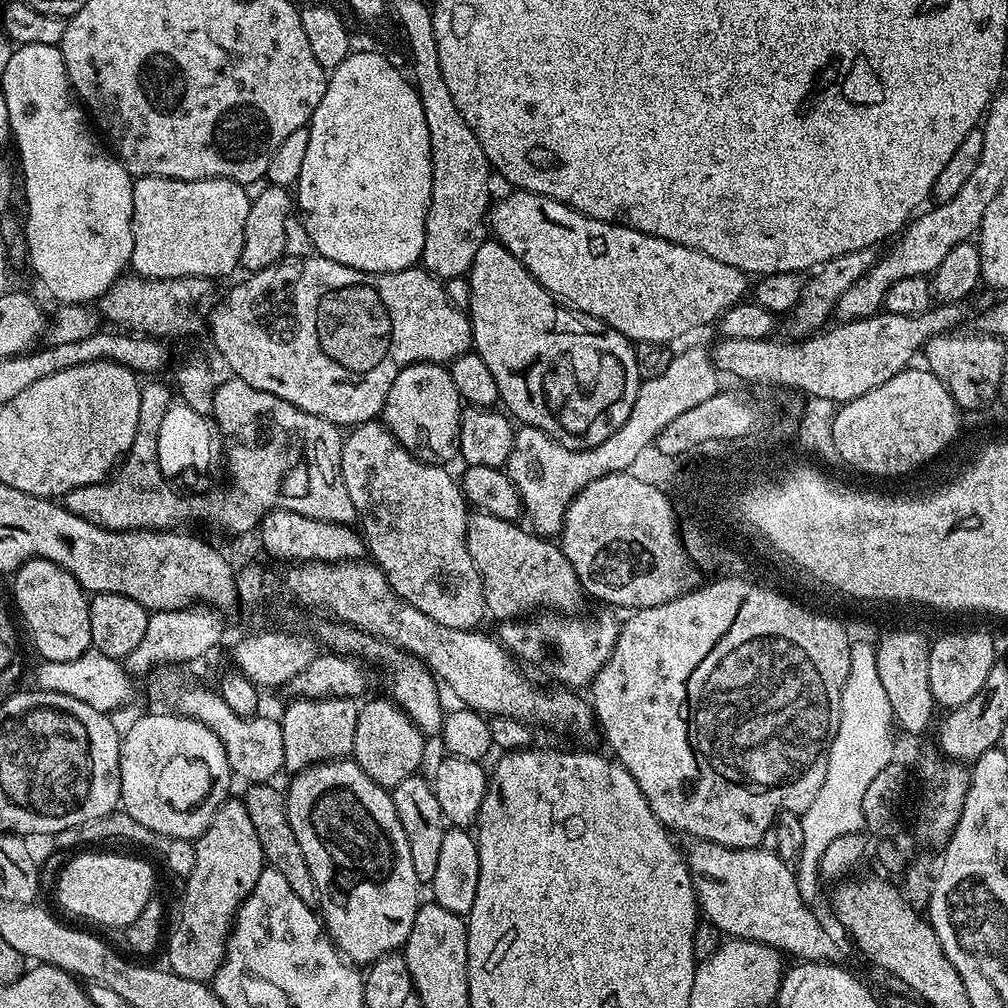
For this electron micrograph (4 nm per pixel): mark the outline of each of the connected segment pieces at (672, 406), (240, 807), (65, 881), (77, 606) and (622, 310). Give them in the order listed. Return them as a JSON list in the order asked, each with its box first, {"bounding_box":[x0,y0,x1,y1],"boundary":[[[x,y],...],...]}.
[{"bounding_box":[506,347,718,537],"boundary":[[[707,347],[688,348],[673,355],[670,367],[658,378],[641,383],[634,398],[634,410],[630,418],[606,442],[593,448],[567,448],[552,440],[541,428],[520,426],[512,437],[512,449],[508,455],[506,471],[520,495],[523,515],[537,536],[559,537],[564,528],[564,515],[570,502],[590,482],[615,472],[629,471],[632,463],[647,448],[653,447],[656,436],[686,410],[702,406],[706,398],[716,395],[718,373]]]},{"bounding_box":[166,798,266,982],"boundary":[[[229,798],[217,808],[208,829],[197,836],[194,870],[186,878],[180,917],[166,936],[167,967],[182,978],[210,982],[228,954],[228,938],[236,912],[254,890],[254,882],[266,867],[262,842],[250,822],[243,799]]]},{"bounding_box":[56,850,156,930],"boundary":[[[88,850],[85,856],[76,856],[60,872],[60,881],[56,892],[60,895],[60,904],[68,912],[81,916],[84,920],[93,920],[96,924],[105,924],[108,928],[123,930],[154,898],[156,876],[144,860],[136,856],[115,856],[112,852]]]},{"bounding_box":[12,560,92,662],"boundary":[[[28,560],[16,569],[14,579],[16,579],[12,584],[12,592],[16,595],[14,608],[18,616],[20,611],[41,661],[70,662],[92,648],[89,597],[80,587],[80,583],[66,570],[62,570],[62,566],[49,560]]]},{"bounding_box":[495,190,750,344],"boundary":[[[516,190],[512,216],[508,216],[508,220],[500,220],[500,228],[504,228],[504,232],[495,235],[495,239],[506,246],[510,254],[524,261],[526,270],[530,270],[532,277],[557,301],[577,312],[598,318],[633,342],[645,340],[668,344],[695,328],[715,325],[726,310],[741,303],[750,292],[749,273],[726,266],[726,262],[718,262],[718,258],[710,258],[693,248],[625,228],[623,224],[607,224],[605,220],[583,216],[549,196]]]}]

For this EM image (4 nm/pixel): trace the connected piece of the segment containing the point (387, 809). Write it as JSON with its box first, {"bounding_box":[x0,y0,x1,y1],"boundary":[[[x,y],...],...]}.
{"bounding_box":[286,758,422,966],"boundary":[[[351,758],[316,764],[295,773],[291,779],[292,785],[286,788],[290,826],[294,826],[294,838],[302,846],[306,866],[318,890],[318,915],[336,949],[356,966],[373,964],[378,958],[403,949],[422,900],[422,885],[414,874],[410,842],[406,842],[406,830],[398,822],[391,791],[378,786]]]}

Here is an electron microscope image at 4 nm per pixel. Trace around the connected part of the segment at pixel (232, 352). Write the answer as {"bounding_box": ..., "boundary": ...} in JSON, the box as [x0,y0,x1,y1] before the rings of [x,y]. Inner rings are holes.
{"bounding_box":[206,256,473,426],"boundary":[[[288,256],[271,268],[264,268],[243,277],[241,284],[236,284],[212,308],[212,317],[207,317],[206,328],[212,331],[212,344],[220,351],[222,359],[228,363],[233,377],[250,386],[254,390],[262,390],[266,394],[274,394],[302,410],[306,414],[314,414],[318,418],[328,420],[337,426],[355,426],[368,420],[375,420],[384,411],[386,394],[398,374],[406,367],[416,363],[432,363],[447,365],[473,347],[472,322],[465,309],[454,306],[448,297],[447,287],[423,267],[417,266],[398,270],[397,272],[363,272],[350,266],[342,266],[325,256]]]}

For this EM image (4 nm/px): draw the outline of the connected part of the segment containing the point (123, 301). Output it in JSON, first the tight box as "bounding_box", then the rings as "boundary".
{"bounding_box":[98,274,212,338],"boundary":[[[125,274],[100,297],[98,312],[107,323],[108,320],[112,323],[109,325],[123,326],[133,333],[147,334],[153,338],[168,338],[171,332],[196,332],[202,328],[202,316],[200,320],[196,307],[211,294],[212,284],[211,279],[203,276],[145,280],[142,276]]]}

